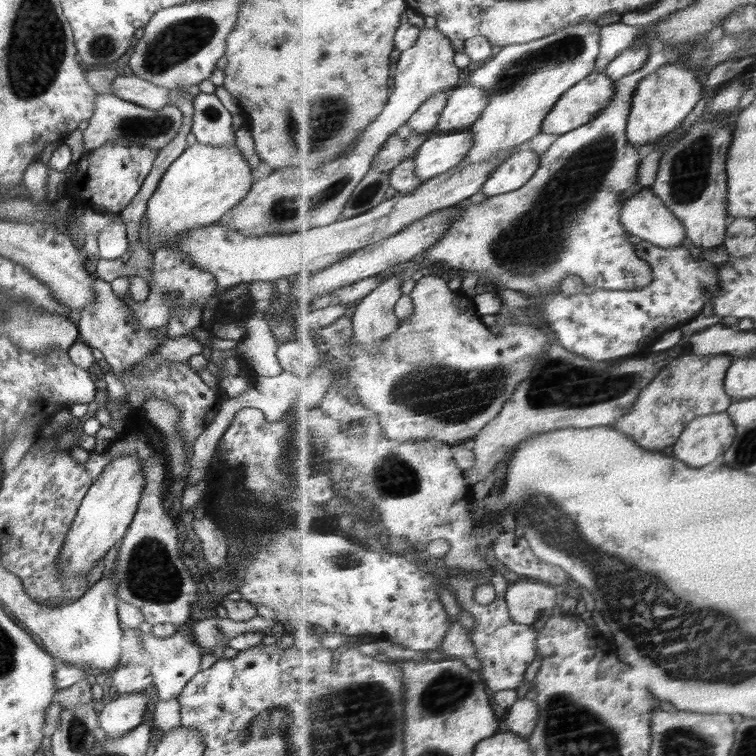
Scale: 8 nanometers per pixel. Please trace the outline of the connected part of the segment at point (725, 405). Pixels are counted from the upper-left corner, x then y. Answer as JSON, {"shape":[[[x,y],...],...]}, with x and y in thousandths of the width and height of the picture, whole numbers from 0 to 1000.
{"shape":[[[917,466],[915,468],[906,470],[899,475],[893,475],[893,476],[899,476],[899,481],[889,481],[889,487],[881,487],[881,489],[878,489],[878,492],[876,492],[876,495],[873,495],[873,497],[870,497],[870,500],[868,500],[868,503],[865,503],[865,505],[862,505],[862,508],[860,508],[860,511],[857,511],[857,513],[854,513],[854,516],[852,516],[852,519],[849,519],[849,521],[847,521],[847,529],[844,529],[844,532],[839,533],[839,538],[836,538],[836,541],[833,541],[833,546],[825,549],[825,552],[820,553],[820,556],[815,557],[815,560],[810,560],[808,565],[815,566],[815,569],[823,569],[823,571],[825,571],[825,574],[833,574],[833,577],[836,577],[836,579],[839,579],[839,582],[841,582],[841,587],[847,587],[847,590],[852,590],[852,593],[857,593],[857,595],[876,595],[876,593],[884,593],[884,590],[893,590],[894,585],[897,585],[897,582],[899,582],[901,577],[903,575],[903,571],[907,569],[907,565],[910,565],[910,562],[917,556],[921,556],[921,554],[926,553],[927,550],[940,549],[944,546],[960,545],[972,533],[974,528],[970,524],[966,524],[966,521],[963,521],[963,519],[962,519],[962,497],[967,489],[967,484],[972,480],[972,475],[974,474],[971,471],[968,471],[960,466],[947,467],[947,468],[937,468],[937,471],[923,470],[923,467]]]}

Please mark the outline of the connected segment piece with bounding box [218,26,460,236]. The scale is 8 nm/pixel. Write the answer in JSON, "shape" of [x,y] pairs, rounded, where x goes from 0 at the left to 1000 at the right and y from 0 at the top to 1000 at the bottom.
{"shape":[[[579,34],[561,36],[553,57],[541,67],[533,67],[528,74],[525,91],[520,102],[524,116],[517,122],[517,132],[507,151],[484,169],[474,183],[474,192],[455,201],[444,217],[434,217],[434,222],[392,222],[378,221],[362,225],[354,234],[336,238],[327,259],[288,296],[304,306],[315,306],[320,312],[376,311],[399,307],[413,302],[423,302],[448,294],[470,253],[505,198],[513,190],[513,184],[528,175],[529,168],[542,161],[542,157],[556,146],[556,142],[569,132],[569,128],[597,116],[608,106],[608,89],[602,83],[604,69],[598,61],[598,52],[589,46]]]}

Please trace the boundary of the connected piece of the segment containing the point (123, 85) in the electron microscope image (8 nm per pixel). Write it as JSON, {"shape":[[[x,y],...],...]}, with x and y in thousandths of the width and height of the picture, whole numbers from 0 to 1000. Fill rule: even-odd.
{"shape":[[[180,97],[176,99],[156,99],[148,108],[148,124],[157,127],[183,140],[198,146],[212,146],[225,138],[228,122],[220,115],[212,115],[188,104]]]}

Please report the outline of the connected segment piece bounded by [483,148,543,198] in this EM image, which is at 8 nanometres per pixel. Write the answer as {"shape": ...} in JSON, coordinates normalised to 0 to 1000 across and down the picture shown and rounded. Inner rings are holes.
{"shape":[[[702,196],[677,204],[659,225],[651,229],[639,254],[644,261],[651,262],[669,254],[685,253],[706,237],[717,214],[718,205]]]}

